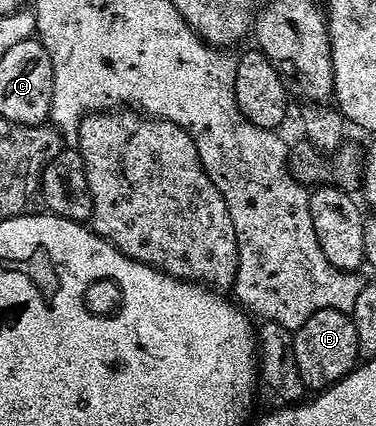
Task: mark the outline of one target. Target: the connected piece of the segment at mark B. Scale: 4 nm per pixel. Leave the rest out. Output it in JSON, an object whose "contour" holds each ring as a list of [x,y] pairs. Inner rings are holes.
{"contour":[[[337,309],[315,311],[303,327],[295,330],[292,339],[295,363],[306,390],[328,389],[330,385],[342,381],[358,364],[357,336],[349,313],[341,313]]]}

